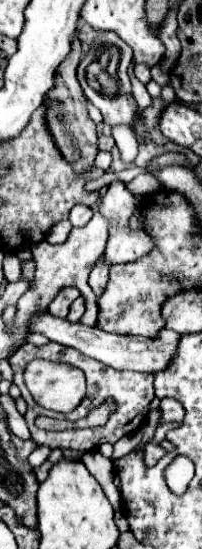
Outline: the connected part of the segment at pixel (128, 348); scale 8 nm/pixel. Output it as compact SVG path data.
M49 313L37 315L31 325L33 325L31 327L33 333L43 333L45 337L49 337L49 341L55 341L55 343L65 345L65 347L73 347L79 353L93 357L93 359L97 359L113 369L121 369L121 371L129 369L129 371L143 371L143 373L163 371L177 355L177 347L179 347L179 339L181 338L181 335L175 331L163 328L155 339L129 339L129 337L105 333L105 331L99 331L95 327L87 327L81 323L69 323L67 319L51 317Z

